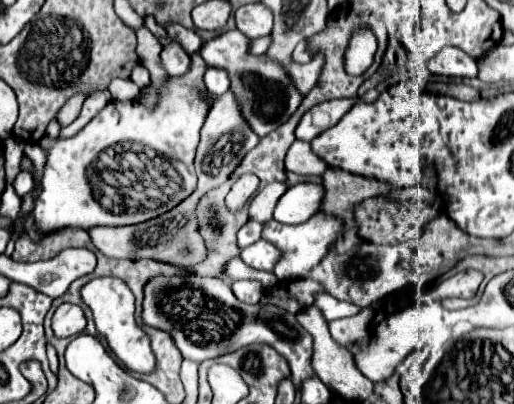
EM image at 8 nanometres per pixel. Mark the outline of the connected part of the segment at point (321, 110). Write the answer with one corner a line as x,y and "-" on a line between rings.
334,99
320,103
304,113
302,121
296,127
296,139
300,141
312,141
320,133
324,133
328,127
336,125
344,113
356,103
356,99

